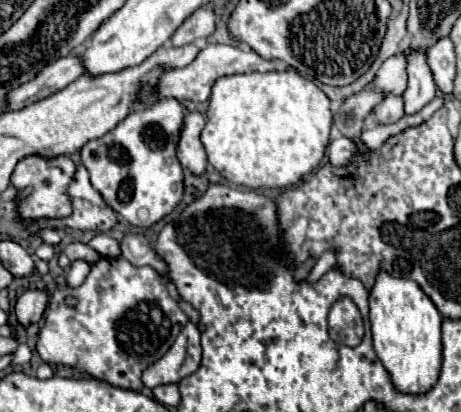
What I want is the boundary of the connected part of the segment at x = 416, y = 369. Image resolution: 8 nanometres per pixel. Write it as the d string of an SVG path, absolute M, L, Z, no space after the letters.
M378 271L376 283L370 291L370 323L374 349L388 369L394 387L402 393L428 391L440 373L442 315L422 287L412 279L392 277L386 271Z

